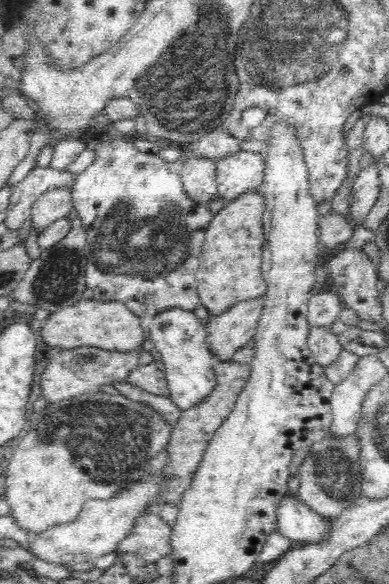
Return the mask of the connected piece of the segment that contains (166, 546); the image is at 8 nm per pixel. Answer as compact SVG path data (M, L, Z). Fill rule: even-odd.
M142 514L130 534L118 544L116 553L134 553L148 562L158 562L162 556L172 552L171 534L172 527L159 514Z

